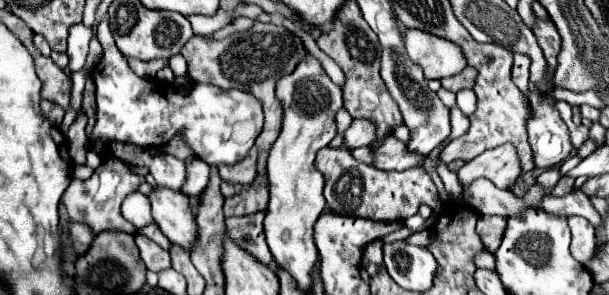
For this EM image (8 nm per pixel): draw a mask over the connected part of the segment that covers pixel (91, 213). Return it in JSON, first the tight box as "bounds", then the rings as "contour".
{"bounds":[62,159,144,233],"contour":[[[106,159],[90,179],[80,181],[80,179],[72,179],[70,187],[66,189],[64,197],[62,197],[62,205],[68,209],[68,215],[72,221],[82,221],[88,223],[92,227],[94,233],[102,233],[108,229],[120,229],[126,233],[138,233],[138,229],[126,221],[120,213],[120,205],[124,201],[124,197],[128,193],[134,193],[140,185],[140,181],[144,181],[144,177],[136,175],[132,171],[130,165],[126,165],[120,159]]]}

